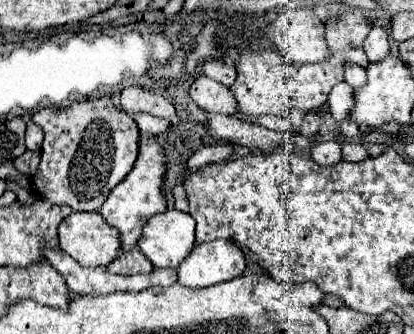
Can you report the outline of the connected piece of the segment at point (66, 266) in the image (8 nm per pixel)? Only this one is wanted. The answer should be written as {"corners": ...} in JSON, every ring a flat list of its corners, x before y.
{"corners":[[45,246,45,258,65,278,69,290,75,294,101,294,103,296,103,294,111,294,111,292,141,292,151,286,171,286,177,282,177,270,173,270,173,268,161,268,161,270,153,270,149,274,135,274,135,276,115,276,115,274,109,274,107,268,103,268,103,266,81,268,71,256,67,256,65,252,61,252,57,248]]}

